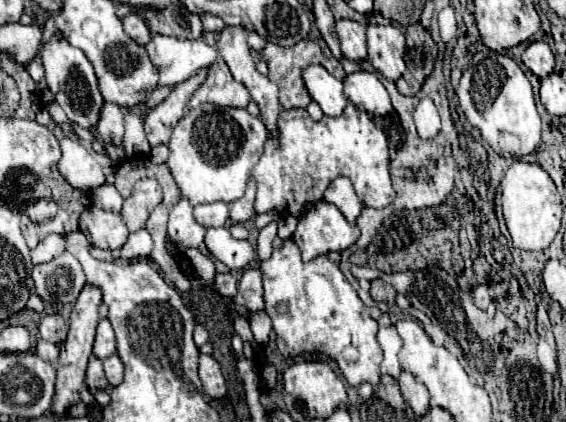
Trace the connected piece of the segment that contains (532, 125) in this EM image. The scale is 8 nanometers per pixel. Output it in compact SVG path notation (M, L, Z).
M495 51L477 53L473 65L463 71L455 93L469 123L481 131L495 153L517 159L535 151L541 141L541 117L535 107L531 83L513 59Z

